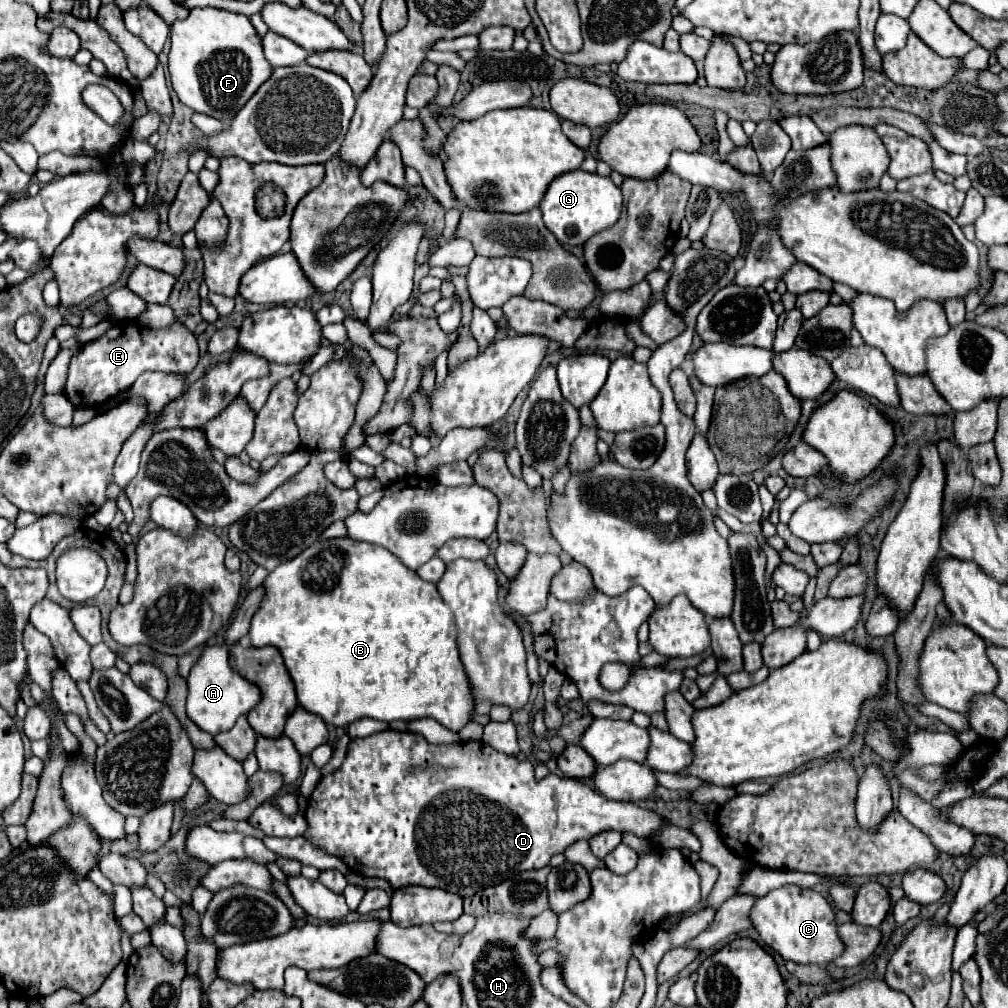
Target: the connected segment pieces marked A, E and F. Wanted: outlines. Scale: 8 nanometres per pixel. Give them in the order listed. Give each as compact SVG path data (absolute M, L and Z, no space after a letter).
M214 644L206 646L192 666L188 678L188 700L186 700L186 714L188 718L202 728L204 732L216 736L220 732L226 732L234 726L238 716L248 714L258 702L260 702L260 690L244 680L240 674L236 674L228 662L228 646L226 644Z
M138 322L116 324L100 338L88 342L70 362L66 396L74 406L84 406L84 398L90 404L102 404L134 384L134 380L146 370L158 372L186 372L190 374L198 362L196 336L180 322L170 330L148 330Z
M194 8L188 18L176 20L170 26L170 42L168 70L178 98L194 112L208 114L222 122L230 122L238 114L238 108L242 108L272 74L272 66L264 60L262 40L246 14Z

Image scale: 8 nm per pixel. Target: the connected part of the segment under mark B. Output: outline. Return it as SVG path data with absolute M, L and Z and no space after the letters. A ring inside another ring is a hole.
M348 536L344 538L334 538L334 540L320 540L306 548L302 554L292 558L286 564L280 564L274 572L268 574L264 580L266 586L266 598L262 602L262 608L254 614L252 618L252 628L250 628L250 644L252 646L276 646L286 662L286 668L296 684L296 694L298 702L302 708L308 712L314 712L324 718L326 724L334 726L348 726L354 720L368 717L382 722L392 722L392 720L418 720L424 716L432 716L438 720L442 726L446 726L452 732L460 732L470 720L474 712L474 692L470 690L470 680L466 680L466 672L460 662L460 652L458 652L458 642L456 642L456 624L454 624L454 614L452 610L444 604L442 596L438 594L438 588L432 582L422 580L414 570L406 568L392 552L388 552L382 546L372 546L368 542L356 542ZM340 710L338 718L334 718L334 712Z

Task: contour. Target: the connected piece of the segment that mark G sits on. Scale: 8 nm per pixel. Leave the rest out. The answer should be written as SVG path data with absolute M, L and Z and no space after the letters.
M566 172L566 176L556 176L554 184L546 190L546 196L540 204L546 228L562 244L584 244L590 236L600 230L606 230L616 224L622 212L622 194L620 188L612 182L610 176L600 176L594 172Z

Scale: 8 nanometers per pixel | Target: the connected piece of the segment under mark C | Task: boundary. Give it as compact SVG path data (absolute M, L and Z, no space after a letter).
M798 886L776 888L756 900L750 918L764 944L778 952L784 960L792 960L796 964L828 966L842 954L842 950L846 950L838 936L834 908L816 890Z

